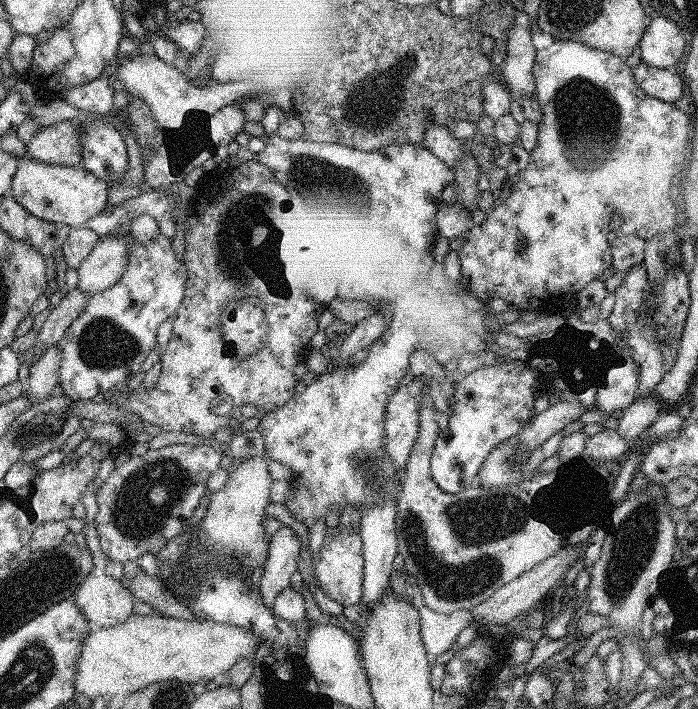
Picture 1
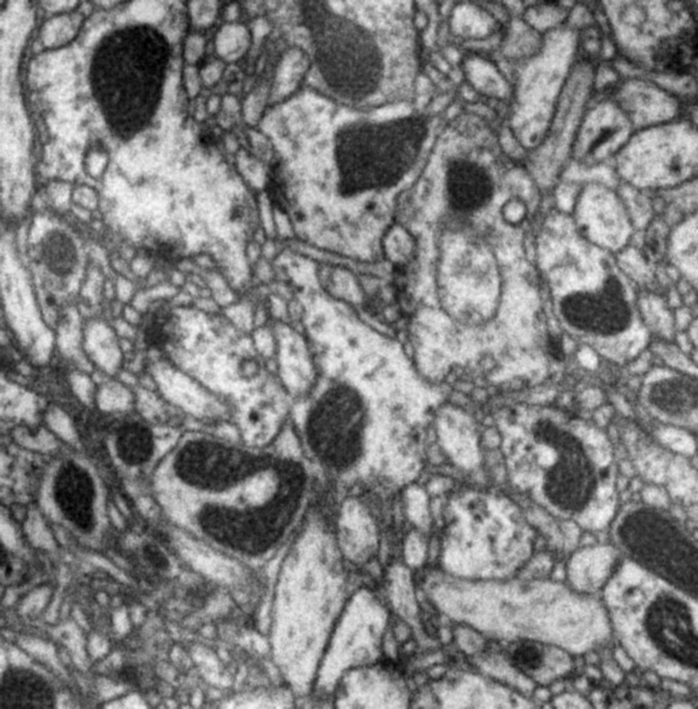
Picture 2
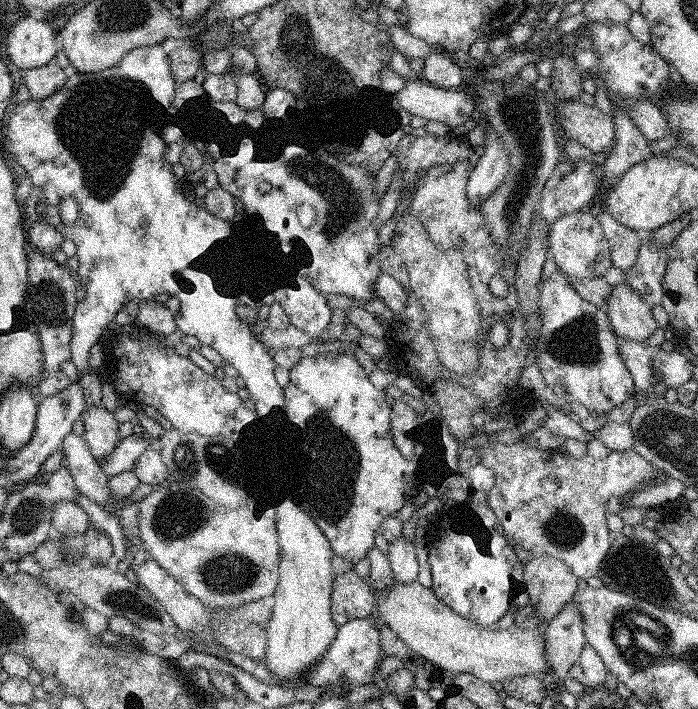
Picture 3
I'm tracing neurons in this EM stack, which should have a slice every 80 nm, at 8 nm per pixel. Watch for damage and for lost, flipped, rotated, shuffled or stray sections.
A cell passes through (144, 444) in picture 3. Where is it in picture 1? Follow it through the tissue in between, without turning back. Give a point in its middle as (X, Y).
(607, 446)

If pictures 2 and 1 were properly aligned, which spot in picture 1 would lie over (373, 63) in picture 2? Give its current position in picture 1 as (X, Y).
(345, 108)

